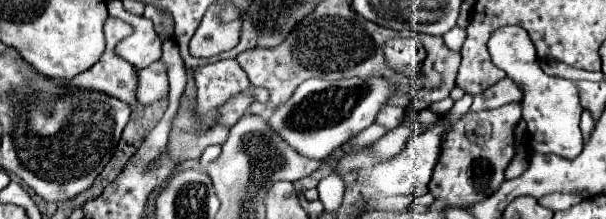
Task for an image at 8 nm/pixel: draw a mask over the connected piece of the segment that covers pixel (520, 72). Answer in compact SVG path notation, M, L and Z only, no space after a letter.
M519 26L499 28L491 36L487 48L493 64L505 70L505 74L519 82L523 88L525 96L521 100L521 108L529 132L529 150L533 154L557 154L565 160L577 158L577 152L583 150L583 134L579 130L579 116L583 108L579 104L575 82L557 76L547 76L539 66L539 58L535 54L535 46L529 34Z

